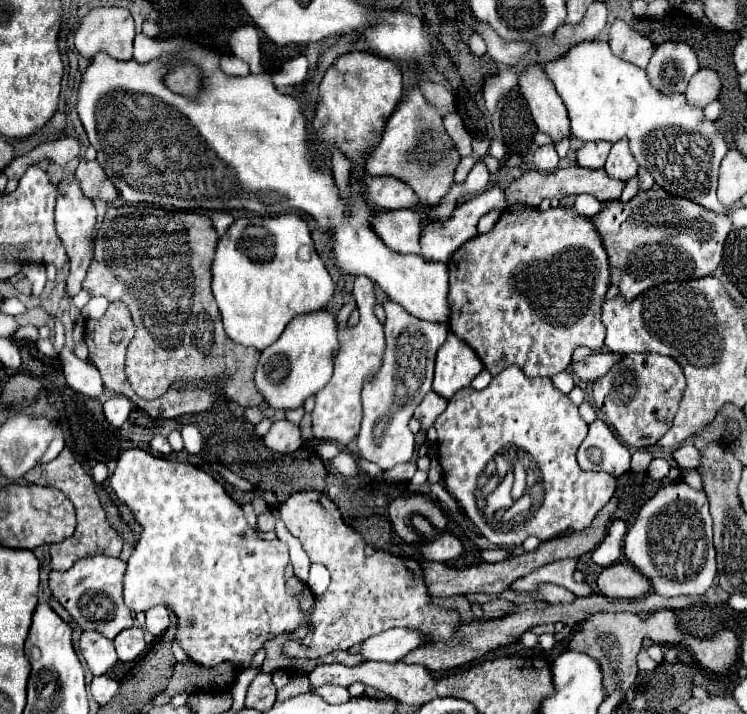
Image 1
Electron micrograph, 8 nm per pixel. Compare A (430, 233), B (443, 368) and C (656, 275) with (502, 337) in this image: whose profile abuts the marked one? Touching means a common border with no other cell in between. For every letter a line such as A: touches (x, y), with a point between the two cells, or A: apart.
A: touches (460, 246)
B: touches (469, 346)
C: touches (602, 247)

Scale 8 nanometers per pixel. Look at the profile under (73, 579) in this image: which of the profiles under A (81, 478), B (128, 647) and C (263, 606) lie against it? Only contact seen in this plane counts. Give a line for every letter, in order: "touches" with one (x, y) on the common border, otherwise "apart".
A: touches (85, 557)
B: touches (122, 630)
C: touches (122, 591)

